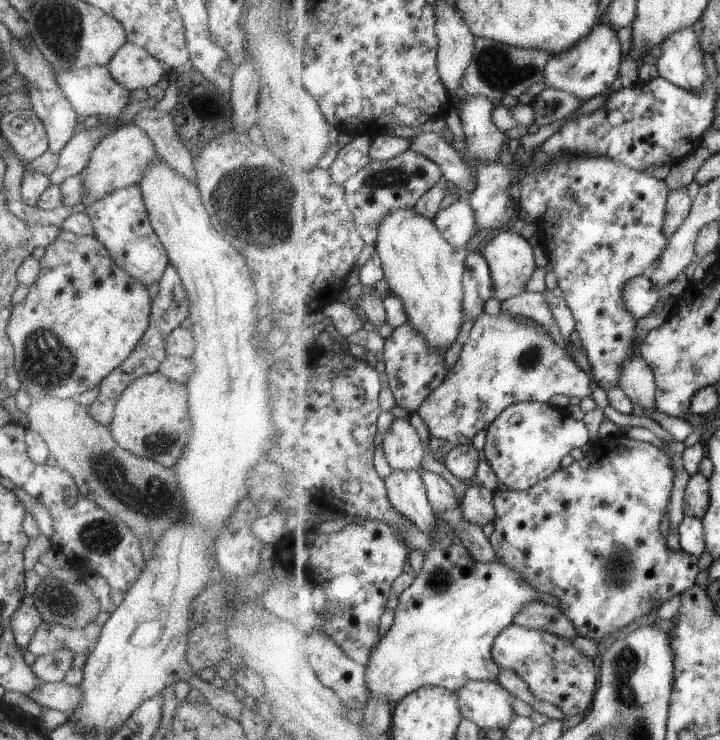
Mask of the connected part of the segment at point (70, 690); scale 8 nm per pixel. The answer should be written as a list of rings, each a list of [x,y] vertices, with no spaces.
[[[63,680],[60,682],[41,683],[34,688],[28,697],[42,708],[57,710],[67,715],[74,712],[82,700],[80,686],[70,686]]]

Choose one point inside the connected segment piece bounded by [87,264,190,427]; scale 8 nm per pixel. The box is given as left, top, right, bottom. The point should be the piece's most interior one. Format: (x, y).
(171, 307)

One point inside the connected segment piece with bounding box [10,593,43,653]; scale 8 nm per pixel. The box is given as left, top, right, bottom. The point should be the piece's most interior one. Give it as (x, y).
(26, 620)

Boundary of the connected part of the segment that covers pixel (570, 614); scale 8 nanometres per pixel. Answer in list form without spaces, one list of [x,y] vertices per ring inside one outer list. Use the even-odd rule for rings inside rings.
[[[624,430],[624,434],[616,442],[612,442],[612,440],[615,441],[615,436],[608,437],[608,440],[604,440],[604,444],[600,444],[600,450],[602,450],[600,455],[593,454],[575,460],[567,468],[561,468],[554,476],[547,478],[530,490],[513,491],[510,489],[507,492],[496,490],[497,519],[494,522],[496,529],[491,539],[498,552],[498,559],[522,572],[540,592],[556,596],[560,600],[560,607],[566,616],[578,626],[580,636],[594,638],[596,641],[609,635],[612,636],[613,632],[626,628],[636,618],[650,614],[656,606],[660,607],[674,596],[684,594],[688,588],[696,586],[696,578],[702,572],[700,571],[700,557],[688,553],[683,548],[671,550],[668,547],[667,538],[660,530],[664,516],[668,514],[668,506],[672,502],[672,492],[674,492],[674,484],[676,484],[676,466],[674,466],[672,456],[656,444],[635,440],[626,435],[626,430]]]

